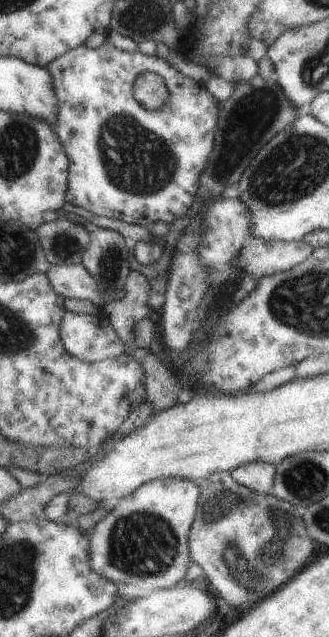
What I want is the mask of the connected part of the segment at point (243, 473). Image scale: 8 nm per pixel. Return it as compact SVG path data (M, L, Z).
M261 461L237 466L237 468L229 470L227 474L237 484L245 486L247 490L253 490L253 492L261 494L267 494L267 490L271 488L275 478L274 465Z

